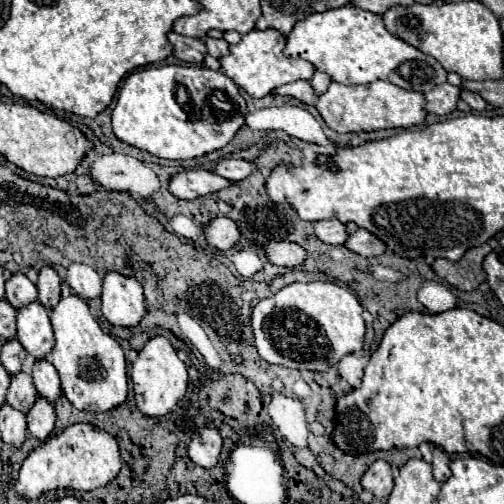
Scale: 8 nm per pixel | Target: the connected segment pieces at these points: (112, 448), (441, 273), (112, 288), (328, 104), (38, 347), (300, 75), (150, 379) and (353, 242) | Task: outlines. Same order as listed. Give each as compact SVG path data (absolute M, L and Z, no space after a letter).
M76 423L66 427L62 433L48 437L44 443L36 445L32 453L26 457L18 481L16 491L24 499L38 497L50 489L76 489L76 491L92 491L110 483L122 469L120 445L114 435L90 425Z
M484 243L484 245L468 249L458 263L448 261L448 259L436 259L432 263L432 269L436 271L438 277L448 281L454 289L474 291L480 283L486 281L482 261L490 251L492 251L492 247L488 243Z
M106 271L102 285L102 313L116 327L134 327L146 313L142 285L136 277Z
M374 81L368 85L340 85L330 83L328 91L320 95L316 109L320 111L326 125L338 133L360 133L360 131L378 131L378 129L410 129L424 123L424 95L408 89L400 89L388 81Z
M32 301L18 309L18 333L16 337L24 345L24 349L36 357L48 357L54 347L54 333L50 325L50 315L40 305L40 301Z
M252 29L250 33L242 35L242 41L238 45L230 45L230 55L222 57L222 71L238 85L244 87L244 91L250 97L264 97L272 93L276 87L282 87L286 83L292 83L296 79L312 79L316 67L310 61L296 61L284 57L284 35L276 29Z
M158 335L146 341L144 349L138 353L136 361L132 363L132 381L134 381L134 393L136 393L136 405L138 409L148 417L160 417L170 413L176 403L186 395L188 389L188 371L184 361L178 357L172 343Z
M358 229L356 233L352 233L350 239L346 241L346 247L362 257L376 257L386 251L384 241L380 241L380 237L376 237L374 233L368 233L366 229Z

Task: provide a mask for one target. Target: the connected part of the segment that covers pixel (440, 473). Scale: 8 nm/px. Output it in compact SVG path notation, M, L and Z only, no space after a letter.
M434 447L432 453L434 453L434 461L432 461L434 477L444 483L452 475L452 471L450 471L450 459L448 459L448 455L440 447Z

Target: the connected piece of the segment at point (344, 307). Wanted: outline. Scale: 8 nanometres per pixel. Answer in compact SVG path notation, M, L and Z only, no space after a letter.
M328 281L292 283L274 297L258 301L252 311L252 329L254 345L262 359L306 371L326 371L344 355L360 351L366 331L356 295Z

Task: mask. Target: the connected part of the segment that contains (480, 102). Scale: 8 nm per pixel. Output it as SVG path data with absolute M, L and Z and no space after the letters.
M470 91L462 93L462 101L466 101L474 111L484 111L486 109L486 101L476 93L470 93Z

